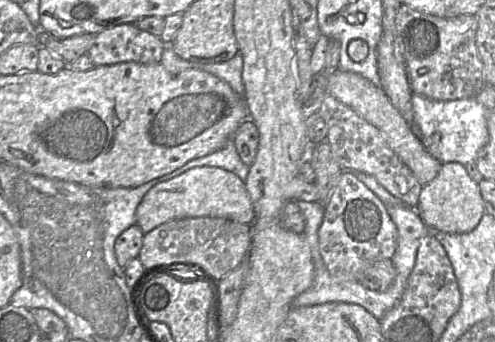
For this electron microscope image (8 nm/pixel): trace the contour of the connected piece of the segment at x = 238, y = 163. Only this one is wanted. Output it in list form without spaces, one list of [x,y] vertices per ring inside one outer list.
[[[233,138],[226,142],[226,144],[219,150],[207,154],[205,156],[192,159],[188,161],[186,164],[181,166],[180,168],[174,170],[174,173],[167,177],[167,179],[163,179],[162,181],[154,183],[150,188],[148,188],[144,193],[142,193],[139,197],[140,202],[143,199],[144,195],[155,185],[168,181],[180,174],[186,172],[189,169],[195,167],[219,167],[225,169],[227,171],[231,171],[236,174],[243,182],[246,181],[247,176],[249,174],[249,166],[244,164],[239,157]]]

